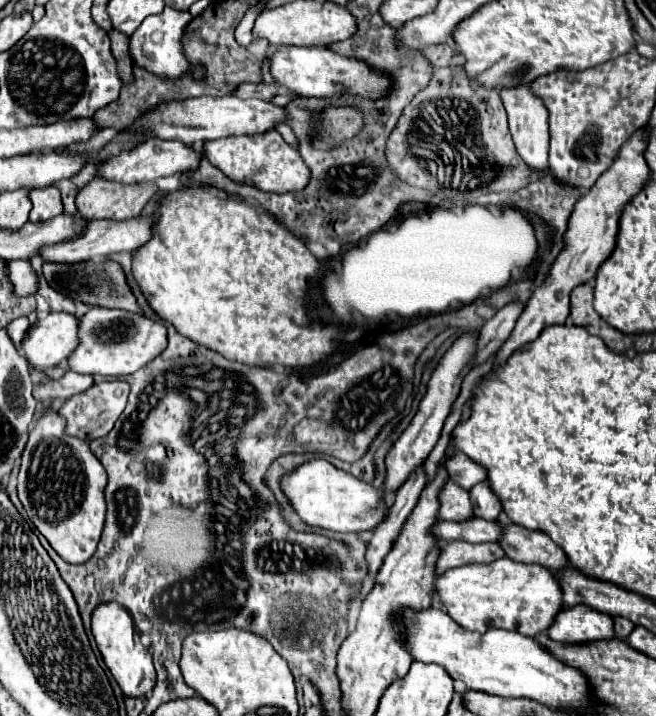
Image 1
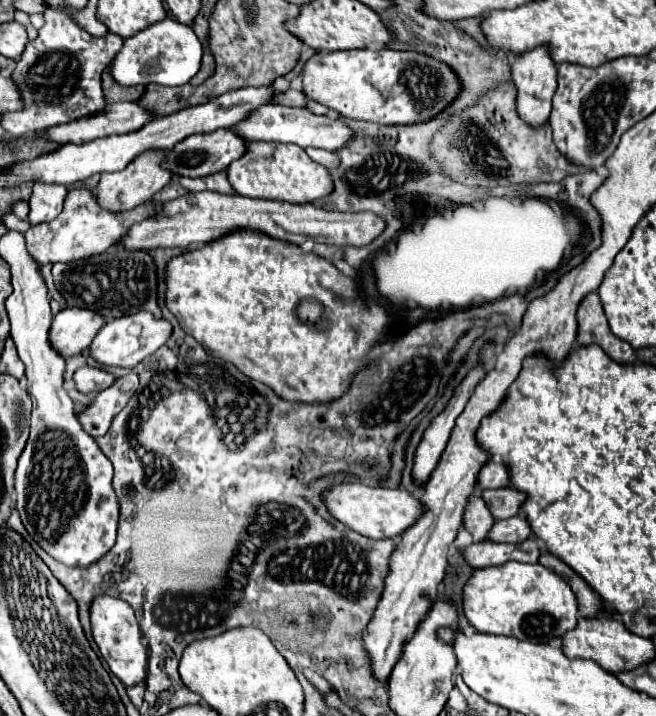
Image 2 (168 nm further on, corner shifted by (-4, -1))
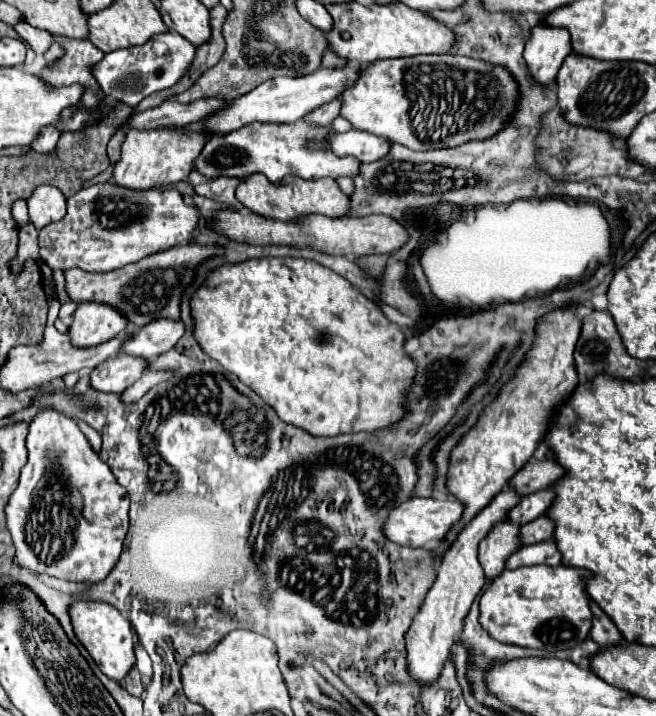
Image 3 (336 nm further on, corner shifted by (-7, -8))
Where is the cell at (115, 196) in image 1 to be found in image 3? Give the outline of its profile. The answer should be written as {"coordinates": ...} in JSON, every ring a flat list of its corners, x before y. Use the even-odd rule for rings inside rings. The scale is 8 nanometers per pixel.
{"coordinates":[[161,126,151,130,129,130,121,144,121,160,115,164,113,180,131,190,149,190,185,180,193,170,195,158,201,154,209,134,195,126]]}

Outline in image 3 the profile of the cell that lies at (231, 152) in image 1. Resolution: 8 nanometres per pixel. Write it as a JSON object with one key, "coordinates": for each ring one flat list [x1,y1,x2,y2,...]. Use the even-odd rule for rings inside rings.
{"coordinates":[[253,174,239,184,237,200,243,206,247,206,251,212,281,222,295,220,309,214,321,214,329,218,341,218,349,214,349,200,339,190,339,184,333,178,321,178,313,182,301,182,299,178,285,178,285,182,281,184,269,184,269,180,263,174]]}

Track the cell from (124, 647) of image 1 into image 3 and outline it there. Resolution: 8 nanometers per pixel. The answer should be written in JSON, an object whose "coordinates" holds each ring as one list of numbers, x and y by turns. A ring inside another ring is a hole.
{"coordinates":[[77,600,69,606,69,618,75,630,75,636,85,646,89,656,101,668,105,676,111,680,121,682,131,666,135,666,135,652,133,652,133,626,131,622,117,612,111,604,99,600]]}

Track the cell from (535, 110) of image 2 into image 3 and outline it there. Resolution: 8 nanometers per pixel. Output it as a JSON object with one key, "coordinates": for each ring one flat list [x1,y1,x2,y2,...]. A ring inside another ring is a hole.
{"coordinates":[[539,22,537,26,531,28,531,36,525,44,523,56,533,78,547,84,555,82,555,76,569,52,571,52,569,34,561,28,545,26,543,22]]}

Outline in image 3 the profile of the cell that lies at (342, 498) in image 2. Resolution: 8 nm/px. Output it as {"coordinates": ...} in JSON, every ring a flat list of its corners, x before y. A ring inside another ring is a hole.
{"coordinates":[[411,498,409,502,403,502,395,510,391,510,387,522,385,522,385,536,401,546,411,548,437,548,441,542,445,542,449,530,461,520,463,504,459,500,435,500,435,498]]}

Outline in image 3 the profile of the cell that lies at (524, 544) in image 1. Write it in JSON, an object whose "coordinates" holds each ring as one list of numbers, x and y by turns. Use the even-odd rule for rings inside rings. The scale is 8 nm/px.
{"coordinates":[[591,602,591,610,593,610,593,628,591,628,591,638,601,646,601,648,611,648,611,646,619,646,623,642,623,636,619,632,619,628,613,624,613,620,595,604]]}

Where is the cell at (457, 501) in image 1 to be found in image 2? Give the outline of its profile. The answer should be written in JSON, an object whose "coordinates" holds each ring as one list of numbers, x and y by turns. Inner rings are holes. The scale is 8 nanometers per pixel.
{"coordinates":[[476,493,470,495,470,499,466,501,462,521,464,521,464,527,472,533,474,541,484,541,486,539,486,533,494,525,492,513,488,511,486,503,482,501,482,497,476,495]]}

